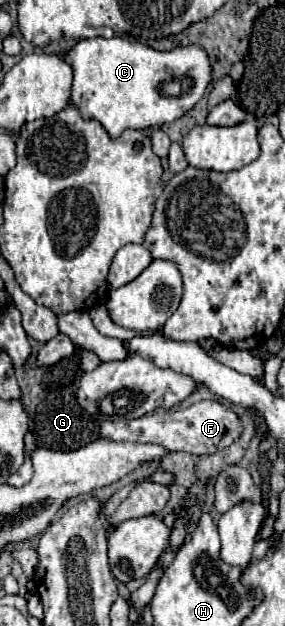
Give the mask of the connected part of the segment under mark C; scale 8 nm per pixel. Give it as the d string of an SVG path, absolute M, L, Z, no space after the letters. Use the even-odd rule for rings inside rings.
M93 37L77 41L63 53L63 59L73 69L69 103L83 119L99 121L111 139L117 139L125 129L145 131L179 119L203 97L211 81L209 57L197 45L155 51L135 39ZM173 79L181 81L181 93L177 97L163 95L161 85Z

